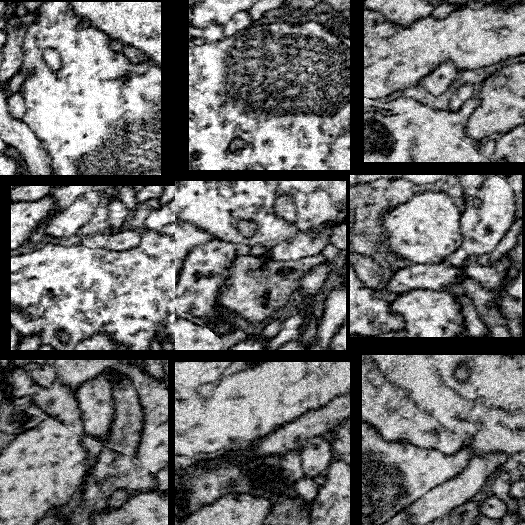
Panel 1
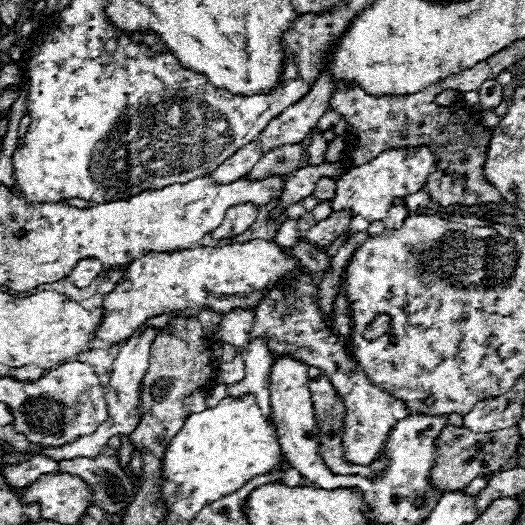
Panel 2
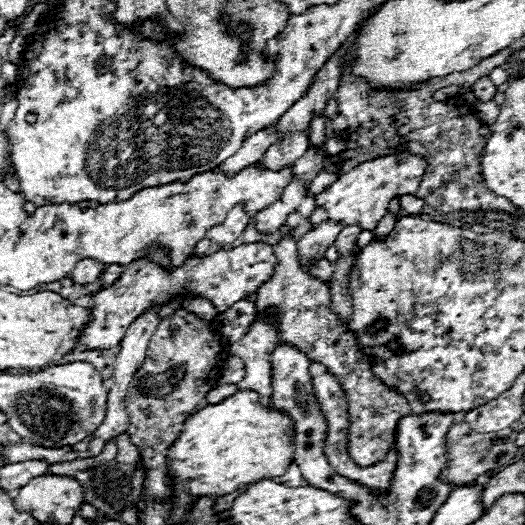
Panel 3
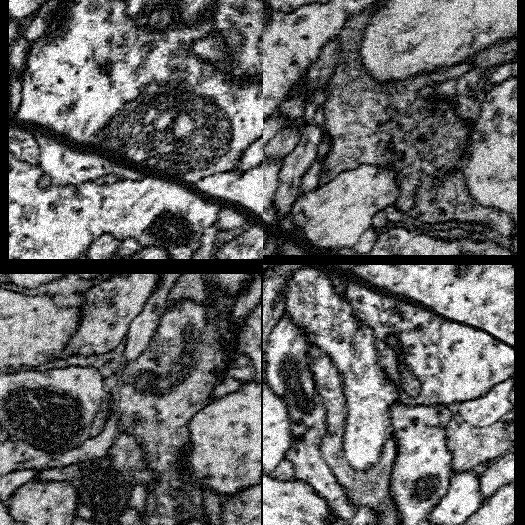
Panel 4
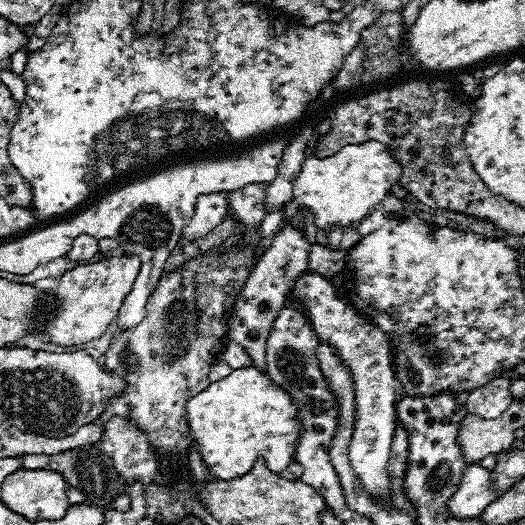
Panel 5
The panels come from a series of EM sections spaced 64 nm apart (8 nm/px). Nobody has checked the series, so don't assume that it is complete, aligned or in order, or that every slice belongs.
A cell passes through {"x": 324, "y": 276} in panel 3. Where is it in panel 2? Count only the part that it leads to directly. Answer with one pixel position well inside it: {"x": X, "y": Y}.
{"x": 316, "y": 261}

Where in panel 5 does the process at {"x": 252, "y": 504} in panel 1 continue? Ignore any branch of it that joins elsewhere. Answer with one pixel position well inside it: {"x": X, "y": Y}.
{"x": 339, "y": 190}

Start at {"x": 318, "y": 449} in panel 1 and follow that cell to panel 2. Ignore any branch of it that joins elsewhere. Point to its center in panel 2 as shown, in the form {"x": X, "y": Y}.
{"x": 491, "y": 92}

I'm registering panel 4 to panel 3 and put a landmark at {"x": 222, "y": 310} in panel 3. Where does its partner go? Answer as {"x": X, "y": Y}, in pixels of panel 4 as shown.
{"x": 227, "y": 304}

